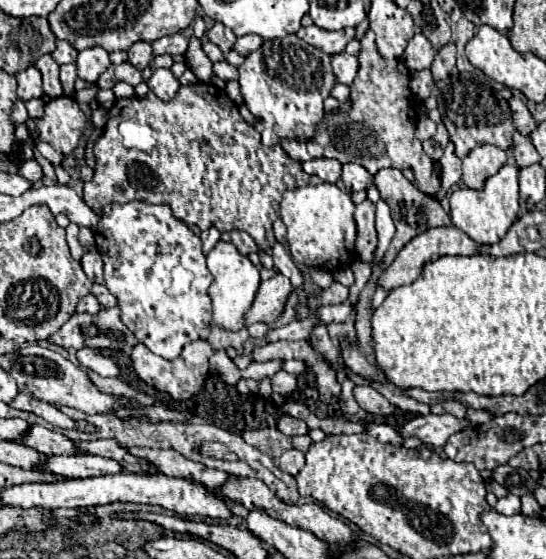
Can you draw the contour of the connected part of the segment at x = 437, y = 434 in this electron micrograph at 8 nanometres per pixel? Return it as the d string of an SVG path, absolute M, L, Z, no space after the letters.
M449 413L443 415L417 415L411 421L403 423L397 427L397 431L403 437L419 437L423 443L429 443L433 447L443 447L445 441L457 433L471 427L471 423L467 419L457 419Z

